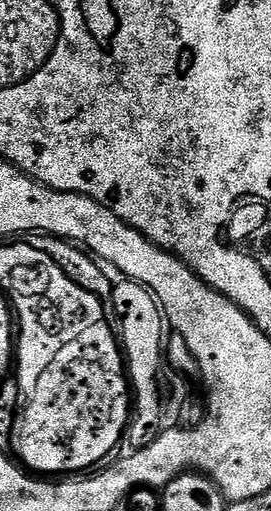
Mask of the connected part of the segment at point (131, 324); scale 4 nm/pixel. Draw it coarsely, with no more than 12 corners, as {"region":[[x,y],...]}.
{"region":[[118,281],[112,301],[136,344],[138,412],[149,431],[163,422],[163,364],[156,309],[142,285]]}

